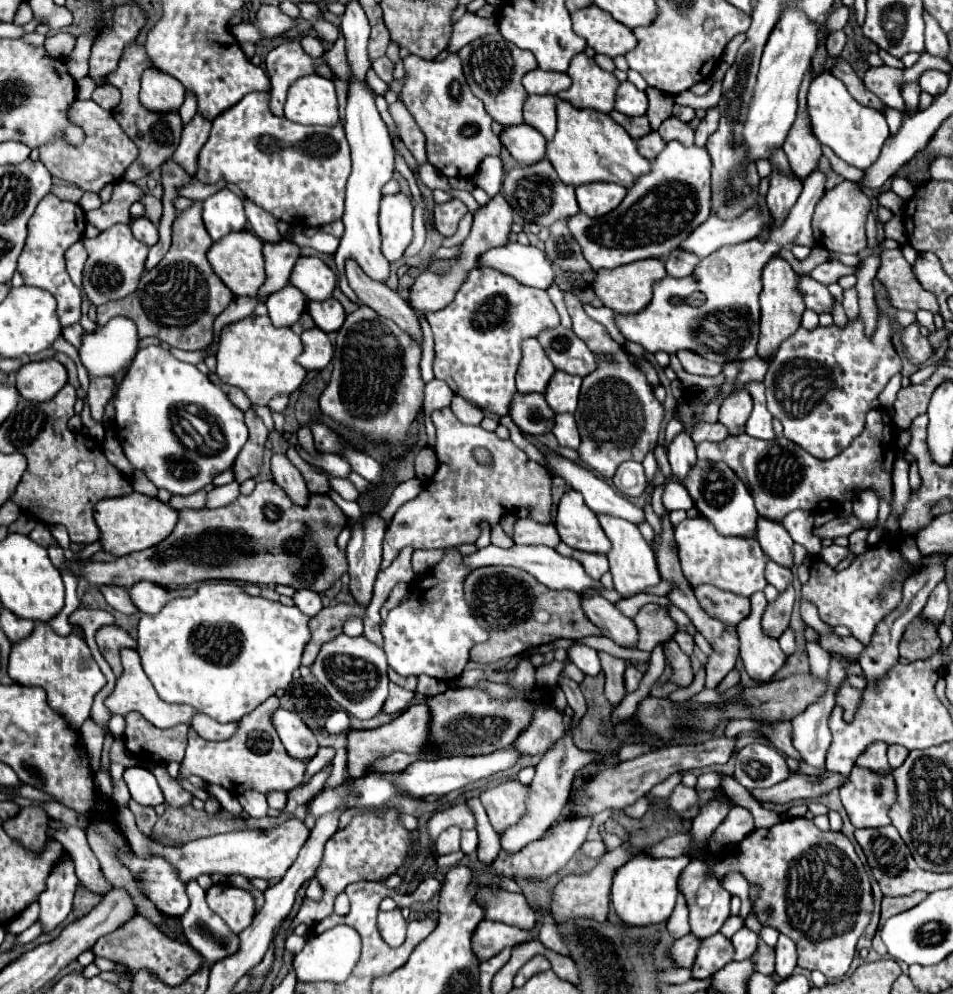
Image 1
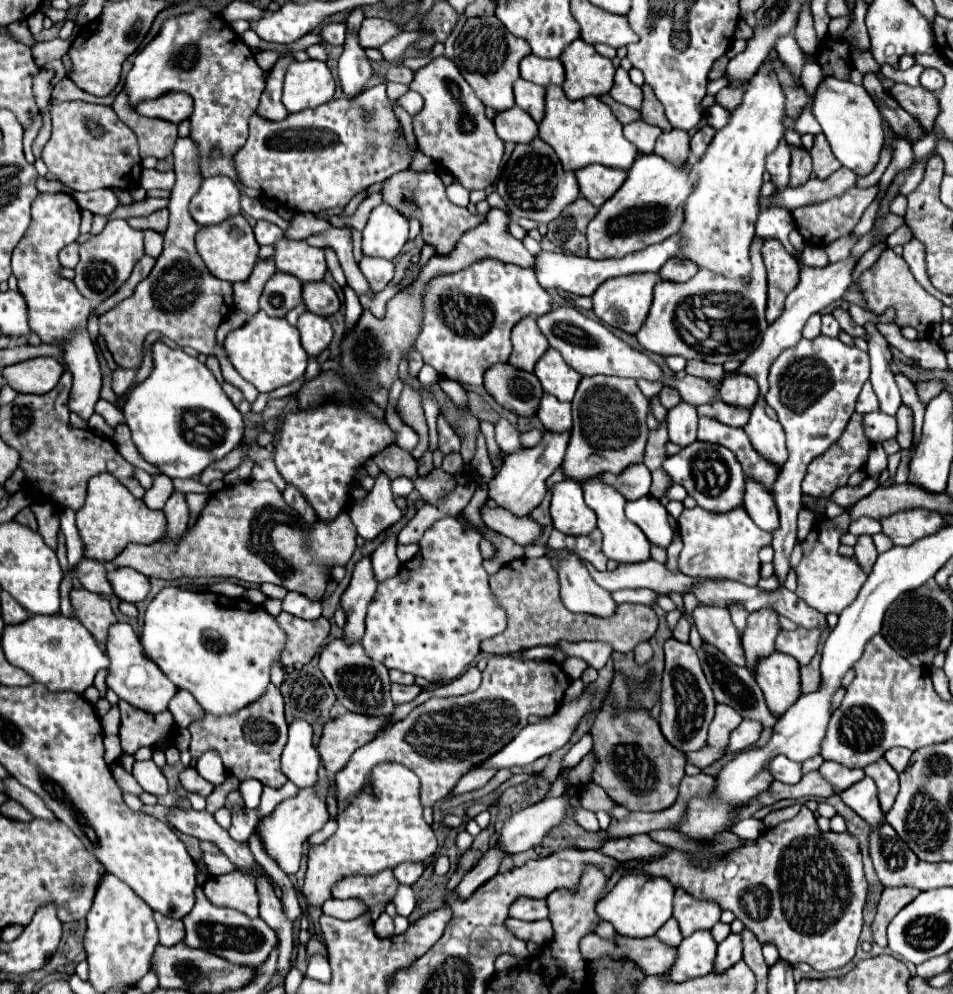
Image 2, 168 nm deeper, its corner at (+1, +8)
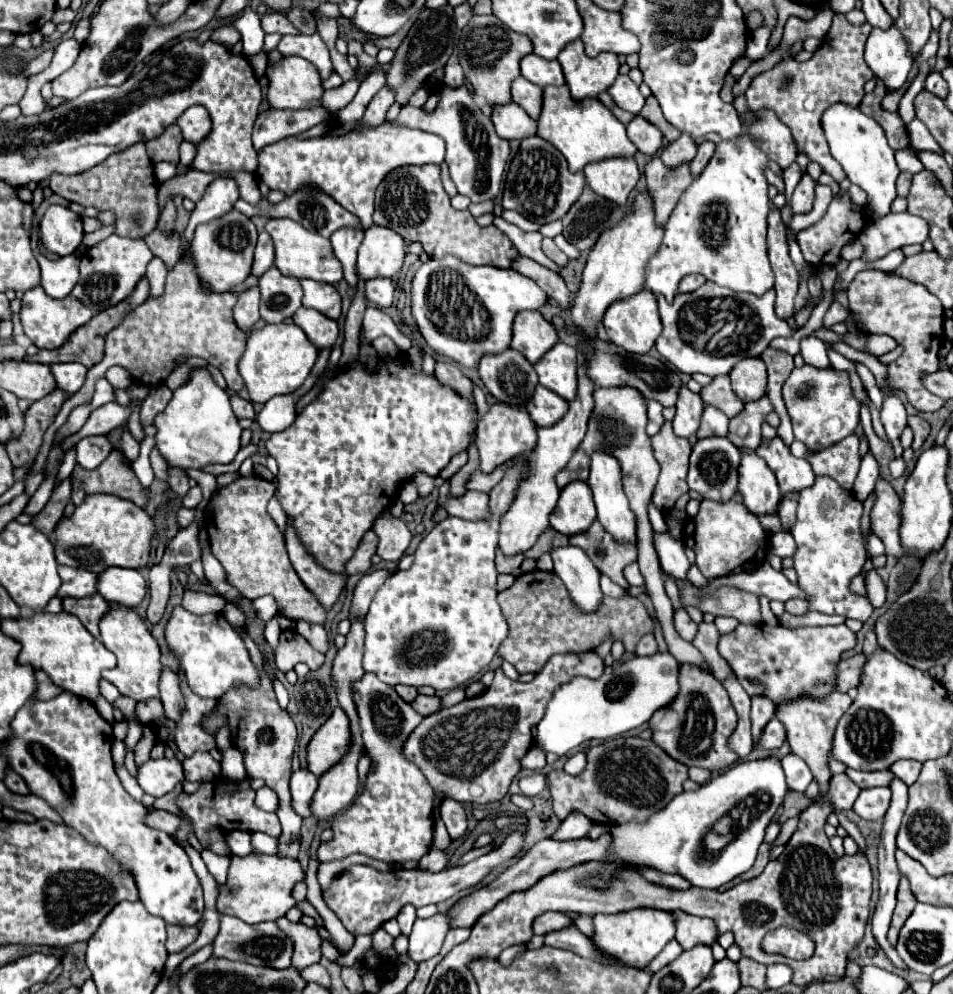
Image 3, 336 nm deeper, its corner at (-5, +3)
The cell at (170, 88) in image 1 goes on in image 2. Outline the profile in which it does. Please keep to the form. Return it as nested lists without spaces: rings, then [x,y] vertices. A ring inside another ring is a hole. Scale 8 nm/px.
[[[176,93],[176,95],[164,95],[164,99],[156,99],[152,103],[142,103],[140,107],[136,107],[136,111],[144,117],[156,117],[178,125],[184,119],[190,119],[194,103],[192,99],[188,99],[188,95]]]

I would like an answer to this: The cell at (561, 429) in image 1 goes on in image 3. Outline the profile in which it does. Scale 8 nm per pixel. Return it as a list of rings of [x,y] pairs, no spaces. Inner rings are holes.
[[[538,386],[526,410],[536,426],[554,426],[568,412],[568,402],[544,386]]]

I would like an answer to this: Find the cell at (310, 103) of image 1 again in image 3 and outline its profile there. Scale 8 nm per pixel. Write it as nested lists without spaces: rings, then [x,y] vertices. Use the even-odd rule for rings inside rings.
[[[284,56],[284,60],[276,66],[268,66],[266,70],[270,88],[268,102],[274,108],[316,108],[322,106],[322,78],[318,76],[318,68],[308,60],[298,56]]]

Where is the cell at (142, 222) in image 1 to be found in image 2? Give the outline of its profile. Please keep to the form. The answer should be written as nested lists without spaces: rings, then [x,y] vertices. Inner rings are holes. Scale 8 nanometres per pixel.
[[[144,231],[144,253],[158,259],[162,253],[162,235],[156,235],[156,231]]]

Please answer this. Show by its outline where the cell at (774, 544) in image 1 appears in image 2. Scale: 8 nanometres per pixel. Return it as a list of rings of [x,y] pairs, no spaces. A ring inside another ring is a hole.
[[[746,477],[746,491],[744,491],[744,503],[742,505],[760,529],[772,533],[778,527],[780,519],[778,519],[774,497],[762,483]]]

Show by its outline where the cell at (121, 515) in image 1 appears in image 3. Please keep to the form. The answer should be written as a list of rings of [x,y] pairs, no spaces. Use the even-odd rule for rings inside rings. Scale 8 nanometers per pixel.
[[[94,494],[76,506],[70,518],[62,518],[56,526],[56,560],[58,564],[104,572],[110,566],[142,568],[150,562],[152,540],[156,536],[154,518],[132,500],[114,494]]]

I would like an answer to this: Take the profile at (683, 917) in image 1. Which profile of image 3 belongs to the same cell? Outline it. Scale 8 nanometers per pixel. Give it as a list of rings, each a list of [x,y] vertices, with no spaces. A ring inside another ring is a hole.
[[[670,940],[670,942],[664,946],[664,950],[650,962],[648,970],[650,970],[650,972],[658,972],[658,970],[662,970],[662,968],[668,966],[670,962],[674,962],[682,952],[684,952],[684,950],[682,950],[682,946],[678,944],[678,940]]]

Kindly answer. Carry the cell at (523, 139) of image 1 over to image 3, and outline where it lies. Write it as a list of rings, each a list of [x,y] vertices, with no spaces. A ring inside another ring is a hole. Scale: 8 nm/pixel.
[[[506,104],[506,106],[494,106],[492,122],[496,128],[496,134],[504,140],[526,140],[538,132],[538,124],[534,118],[526,116],[518,104]]]

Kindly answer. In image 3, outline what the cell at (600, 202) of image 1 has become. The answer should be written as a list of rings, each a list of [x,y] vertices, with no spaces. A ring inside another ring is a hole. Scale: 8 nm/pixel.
[[[612,158],[594,162],[584,168],[584,174],[586,184],[592,188],[594,194],[618,206],[626,206],[628,196],[640,176],[634,158]]]

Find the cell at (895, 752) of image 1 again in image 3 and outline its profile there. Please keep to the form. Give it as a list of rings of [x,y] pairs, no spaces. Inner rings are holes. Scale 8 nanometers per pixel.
[[[898,760],[894,766],[890,766],[890,772],[894,772],[900,780],[904,780],[910,786],[916,782],[920,768],[922,768],[922,764],[916,760]]]

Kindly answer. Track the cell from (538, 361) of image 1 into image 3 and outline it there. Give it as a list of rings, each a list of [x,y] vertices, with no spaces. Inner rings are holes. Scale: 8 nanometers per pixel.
[[[524,310],[516,316],[512,350],[522,352],[530,364],[536,364],[556,342],[556,330],[540,312]]]

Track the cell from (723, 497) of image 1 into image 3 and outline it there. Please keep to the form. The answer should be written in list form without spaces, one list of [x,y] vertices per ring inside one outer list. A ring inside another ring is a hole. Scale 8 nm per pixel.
[[[712,436],[712,438],[698,440],[692,448],[690,468],[688,468],[688,476],[686,476],[690,490],[696,490],[706,500],[718,500],[718,502],[732,500],[732,496],[738,492],[740,458],[742,458],[742,454],[728,438]]]

